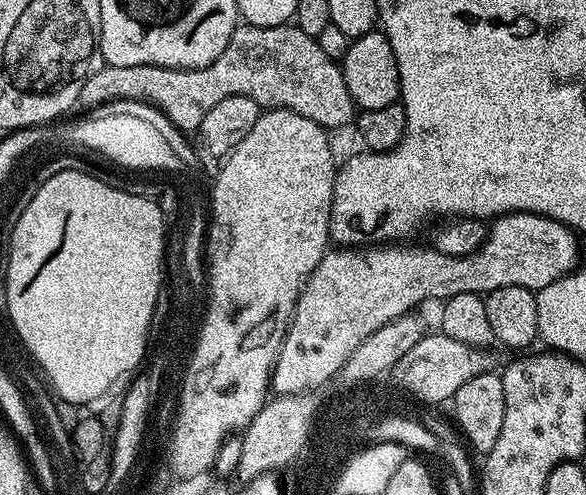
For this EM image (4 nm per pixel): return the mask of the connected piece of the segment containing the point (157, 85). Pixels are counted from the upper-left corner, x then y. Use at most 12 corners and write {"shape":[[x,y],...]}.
{"shape":[[288,22],[236,27],[204,68],[100,66],[78,107],[156,108],[184,134],[225,98],[325,130],[354,121],[342,67]]}

